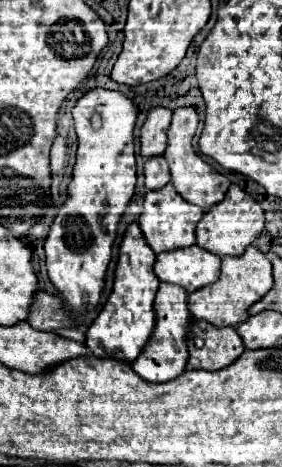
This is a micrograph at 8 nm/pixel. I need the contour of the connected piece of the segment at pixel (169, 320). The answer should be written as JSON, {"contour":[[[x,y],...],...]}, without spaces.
{"contour":[[[160,283],[160,289],[156,293],[154,301],[154,313],[156,313],[156,325],[152,331],[150,341],[144,345],[142,353],[130,363],[132,369],[150,383],[164,383],[168,379],[176,379],[180,373],[184,373],[188,363],[188,325],[190,325],[190,313],[188,313],[188,293],[180,289],[180,285],[172,283]]]}

